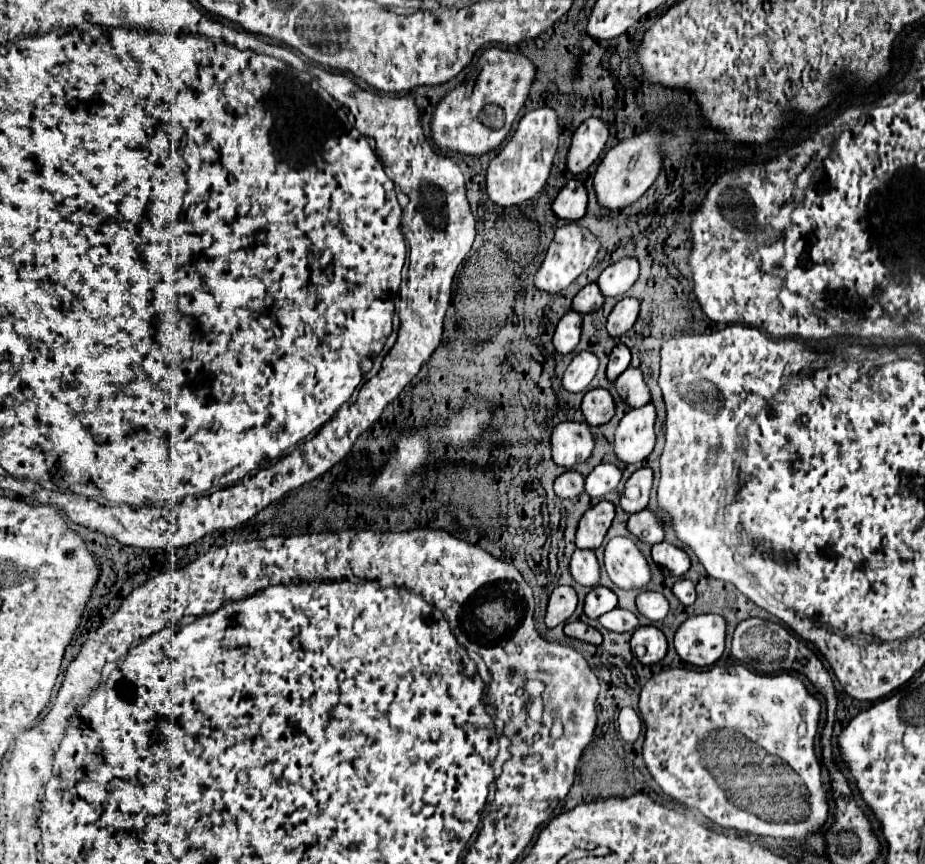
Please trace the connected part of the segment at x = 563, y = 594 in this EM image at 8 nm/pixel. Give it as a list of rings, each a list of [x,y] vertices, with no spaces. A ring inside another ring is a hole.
[[[556,586],[550,594],[548,600],[548,608],[546,608],[546,616],[544,622],[548,628],[554,628],[562,622],[566,622],[572,612],[576,610],[576,592],[572,586]]]

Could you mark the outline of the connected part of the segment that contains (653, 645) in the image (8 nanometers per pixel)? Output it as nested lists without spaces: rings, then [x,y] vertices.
[[[640,626],[632,634],[632,652],[642,664],[660,662],[666,656],[666,636],[656,626]]]

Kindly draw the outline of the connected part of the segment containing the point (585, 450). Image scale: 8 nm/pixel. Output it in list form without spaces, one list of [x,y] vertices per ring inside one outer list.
[[[562,422],[552,432],[552,460],[572,470],[586,462],[594,450],[594,436],[586,422]]]

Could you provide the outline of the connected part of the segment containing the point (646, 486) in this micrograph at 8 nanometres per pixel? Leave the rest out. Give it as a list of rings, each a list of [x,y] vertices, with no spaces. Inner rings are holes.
[[[642,466],[628,478],[624,486],[624,494],[620,498],[622,510],[628,514],[644,510],[650,500],[650,490],[652,490],[652,468]]]

